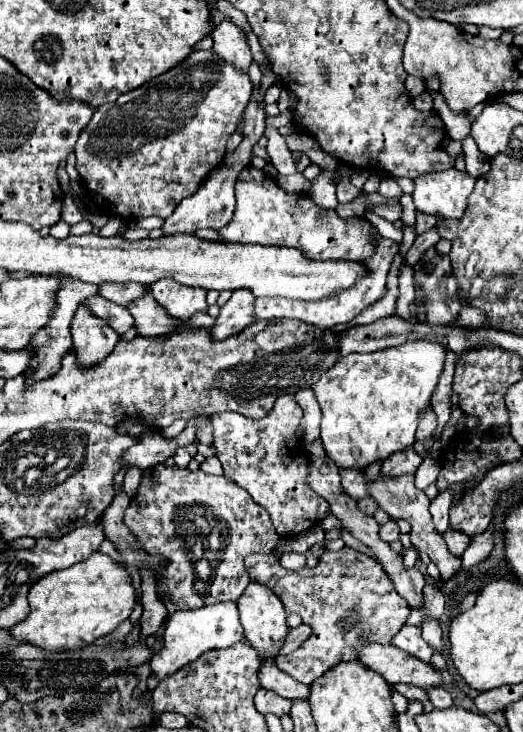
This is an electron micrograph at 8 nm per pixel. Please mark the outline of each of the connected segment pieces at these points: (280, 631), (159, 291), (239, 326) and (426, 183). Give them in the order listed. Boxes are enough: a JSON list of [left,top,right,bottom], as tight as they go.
[[238,581,288,661],[154,279,208,319],[212,289,256,341],[414,167,476,219]]

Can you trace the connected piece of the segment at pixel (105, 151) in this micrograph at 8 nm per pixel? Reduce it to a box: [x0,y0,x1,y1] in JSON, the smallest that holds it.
[76,51,252,219]

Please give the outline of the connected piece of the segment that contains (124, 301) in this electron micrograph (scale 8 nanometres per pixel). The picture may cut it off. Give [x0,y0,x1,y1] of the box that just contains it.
[98,283,148,305]

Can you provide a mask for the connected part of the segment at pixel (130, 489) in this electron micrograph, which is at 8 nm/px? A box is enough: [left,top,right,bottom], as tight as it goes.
[124,469,142,497]

